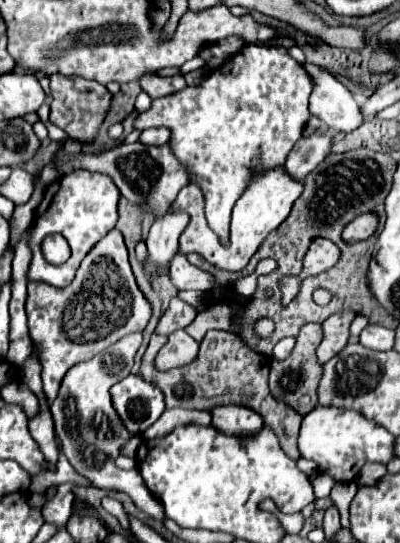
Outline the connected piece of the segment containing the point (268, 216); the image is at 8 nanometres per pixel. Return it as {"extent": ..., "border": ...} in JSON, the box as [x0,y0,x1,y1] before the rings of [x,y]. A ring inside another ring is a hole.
{"extent":[175,167,303,271],"border":[[[273,167],[267,171],[255,171],[251,181],[247,183],[247,189],[243,191],[243,195],[237,199],[233,213],[231,213],[231,225],[229,225],[229,245],[223,245],[219,241],[219,235],[209,227],[207,219],[205,219],[205,199],[201,193],[201,187],[197,183],[189,183],[187,187],[183,187],[175,199],[177,207],[181,207],[183,211],[187,211],[191,215],[191,223],[185,229],[185,235],[181,235],[181,243],[179,249],[181,253],[199,253],[203,255],[211,265],[225,269],[225,271],[241,271],[245,269],[245,265],[249,263],[249,259],[253,257],[253,253],[257,251],[257,247],[263,243],[265,235],[269,235],[273,229],[277,229],[277,225],[281,221],[287,219],[293,203],[299,199],[299,195],[303,193],[303,181],[293,179],[285,167]]]}

